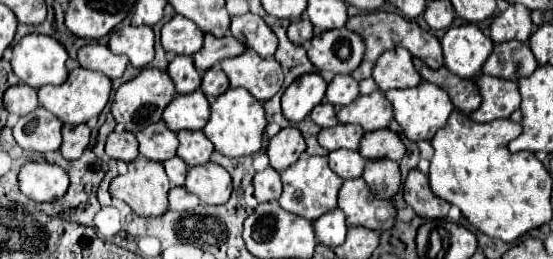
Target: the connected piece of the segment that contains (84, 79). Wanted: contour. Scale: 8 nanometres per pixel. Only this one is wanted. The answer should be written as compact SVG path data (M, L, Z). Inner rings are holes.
M77 67L69 73L67 81L63 85L45 85L39 89L39 103L41 107L49 109L53 115L57 115L63 123L87 123L93 117L99 117L103 107L109 101L111 93L111 79L103 73L95 73L83 67Z

